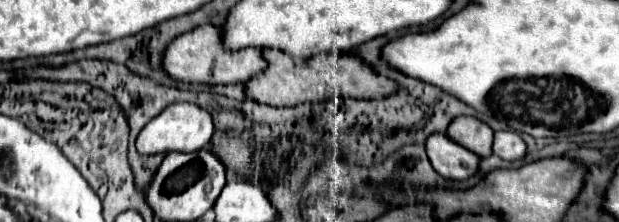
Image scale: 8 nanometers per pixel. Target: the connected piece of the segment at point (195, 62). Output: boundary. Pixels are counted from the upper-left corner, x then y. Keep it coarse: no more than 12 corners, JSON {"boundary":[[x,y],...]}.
{"boundary":[[220,27],[172,39],[162,69],[176,81],[230,85],[262,71],[260,49],[226,51]]}

